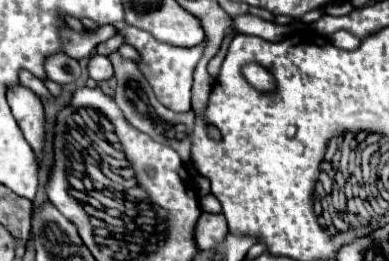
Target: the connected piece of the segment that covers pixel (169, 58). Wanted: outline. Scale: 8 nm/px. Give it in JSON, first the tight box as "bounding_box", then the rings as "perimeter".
{"bounding_box":[116,24,206,112],"perimeter":[[[127,24],[121,30],[116,29],[117,34],[126,34],[126,42],[132,44],[140,54],[142,54],[142,62],[140,68],[144,70],[150,86],[156,92],[156,98],[160,102],[164,102],[164,106],[168,106],[170,110],[176,112],[186,112],[190,108],[190,88],[192,88],[192,74],[196,64],[200,62],[200,58],[204,56],[206,50],[206,40],[200,42],[198,46],[192,48],[174,48],[168,44],[158,42],[154,36],[150,36],[144,30],[138,30],[135,26]]]}

